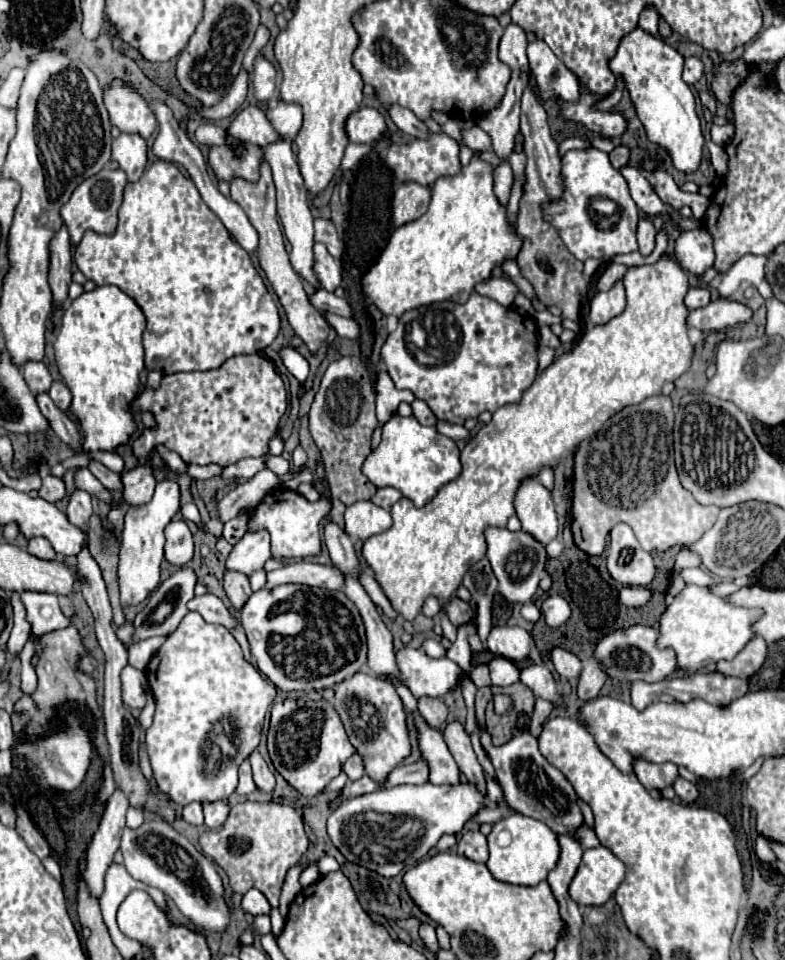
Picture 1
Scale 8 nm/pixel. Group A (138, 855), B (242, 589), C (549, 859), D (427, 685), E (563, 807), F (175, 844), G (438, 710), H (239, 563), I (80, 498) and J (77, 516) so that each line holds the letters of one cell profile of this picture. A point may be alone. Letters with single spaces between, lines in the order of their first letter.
A F
B
C
D
E
G
H
I J

